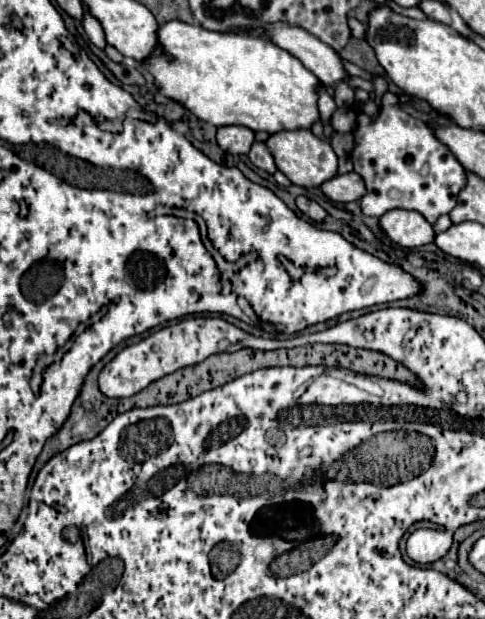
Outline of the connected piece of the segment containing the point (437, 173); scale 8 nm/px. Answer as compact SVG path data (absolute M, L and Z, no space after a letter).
M387 91L375 117L357 115L353 129L355 147L351 161L355 173L365 181L367 193L359 199L363 215L381 217L391 209L419 211L431 225L457 205L459 193L467 185L467 173L457 157L435 137L435 129L401 109L399 97Z

